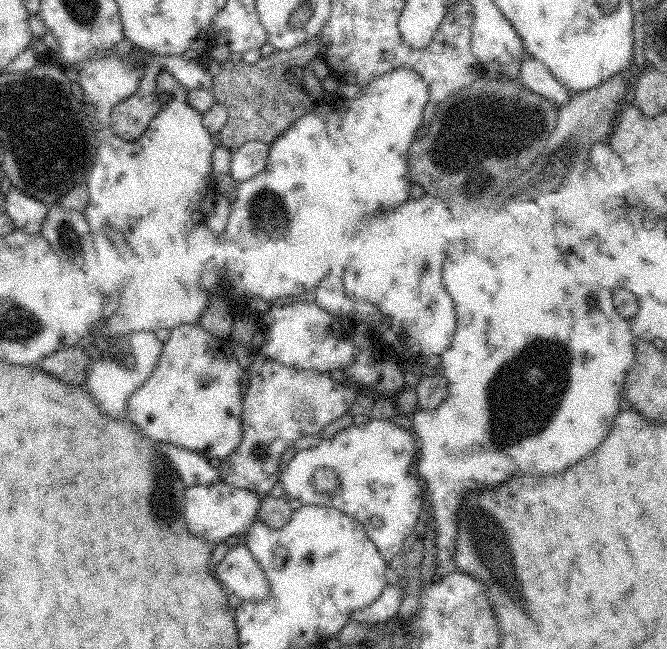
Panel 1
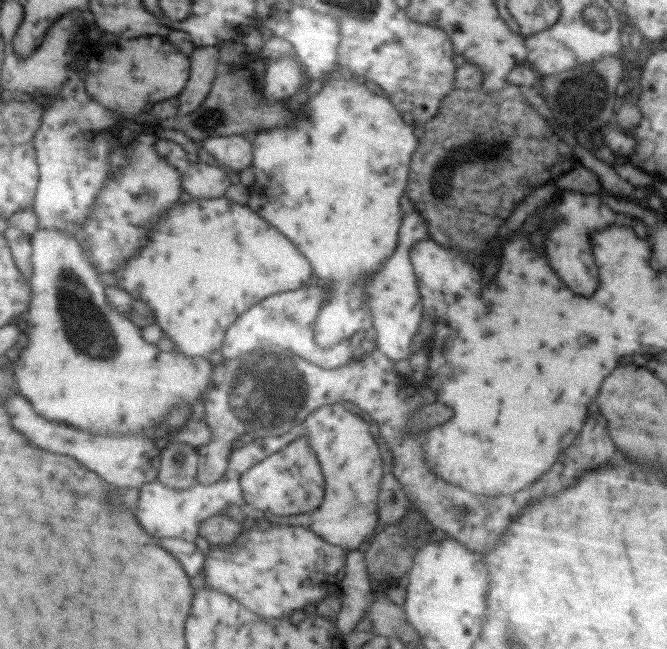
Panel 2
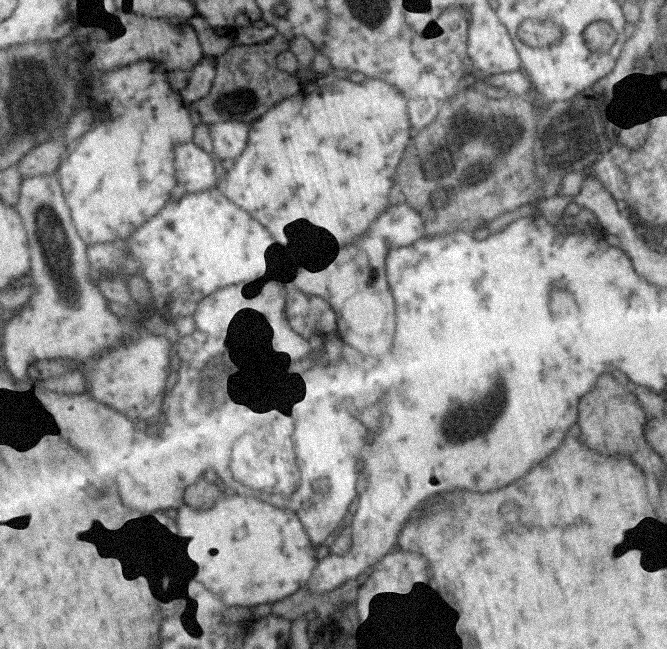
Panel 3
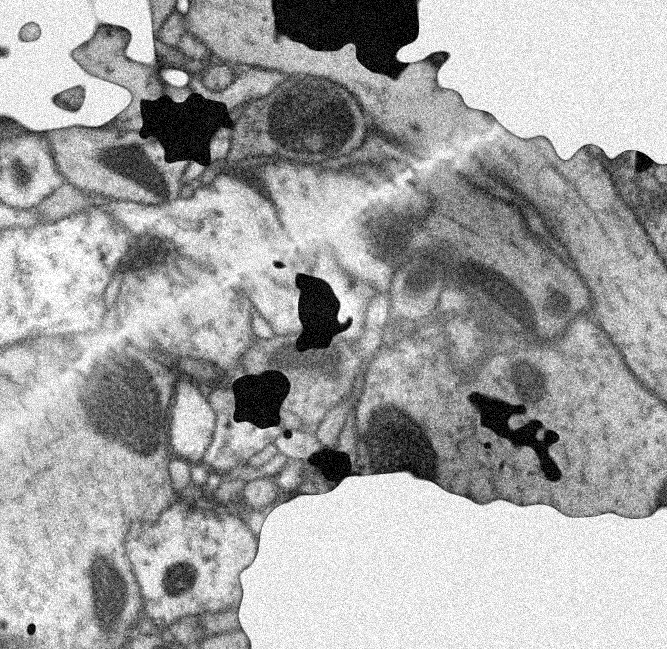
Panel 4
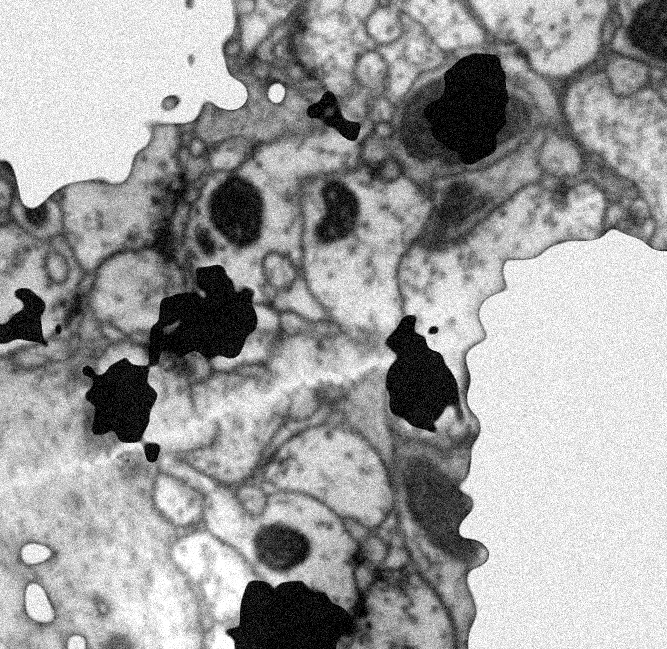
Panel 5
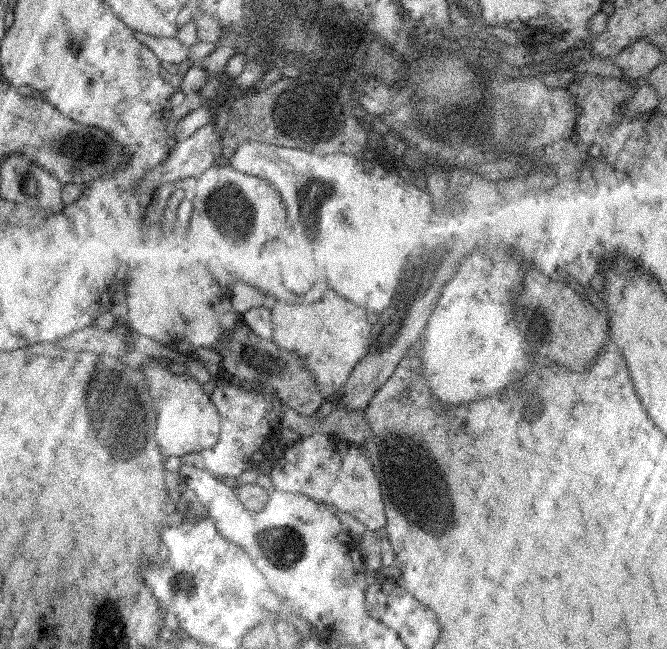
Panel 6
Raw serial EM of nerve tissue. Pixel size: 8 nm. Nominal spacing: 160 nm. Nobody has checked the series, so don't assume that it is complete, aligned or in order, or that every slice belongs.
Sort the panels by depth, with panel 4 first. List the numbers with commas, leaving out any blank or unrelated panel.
4, 6, 5, 1, 3, 2

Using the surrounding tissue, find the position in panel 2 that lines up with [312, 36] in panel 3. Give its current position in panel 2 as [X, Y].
[302, 43]

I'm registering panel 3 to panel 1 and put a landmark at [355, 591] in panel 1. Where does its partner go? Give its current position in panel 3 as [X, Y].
[281, 574]

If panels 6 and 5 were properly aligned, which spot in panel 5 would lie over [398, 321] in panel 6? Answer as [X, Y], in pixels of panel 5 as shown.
[382, 325]

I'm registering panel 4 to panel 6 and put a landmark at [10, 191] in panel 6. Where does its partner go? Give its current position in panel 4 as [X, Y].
[8, 196]

